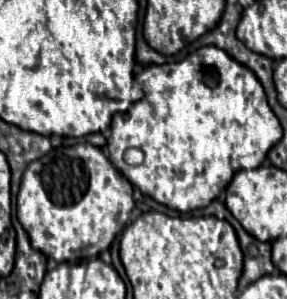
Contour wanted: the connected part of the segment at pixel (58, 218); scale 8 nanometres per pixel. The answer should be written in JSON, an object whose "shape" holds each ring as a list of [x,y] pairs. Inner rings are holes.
{"shape":[[[81,142],[53,148],[27,166],[17,196],[17,218],[31,238],[31,246],[57,262],[81,260],[107,250],[123,230],[133,210],[133,186],[101,152]]]}

